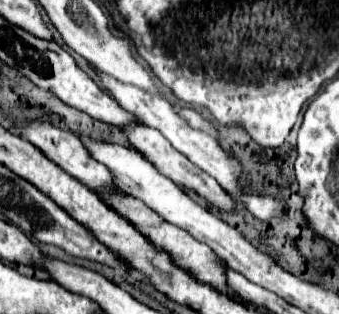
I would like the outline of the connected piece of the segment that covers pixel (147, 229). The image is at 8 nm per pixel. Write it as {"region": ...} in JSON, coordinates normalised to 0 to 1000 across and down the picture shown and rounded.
{"region":[[[410,634],[398,646],[375,646],[375,659],[339,659],[339,646],[322,646],[322,659],[333,659],[339,672],[351,672],[369,697],[386,697],[386,710],[404,710],[398,723],[410,723],[422,736],[422,748],[434,748],[451,774],[463,774],[463,787],[481,787],[481,799],[504,806],[510,825],[522,825],[528,850],[558,857],[587,895],[617,901],[622,914],[640,914],[646,927],[670,933],[670,914],[658,914],[658,850],[646,850],[646,838],[634,838],[634,806],[605,780],[575,768],[552,736],[493,710],[487,697],[475,697],[457,672],[445,672],[434,653],[422,653]]]}

